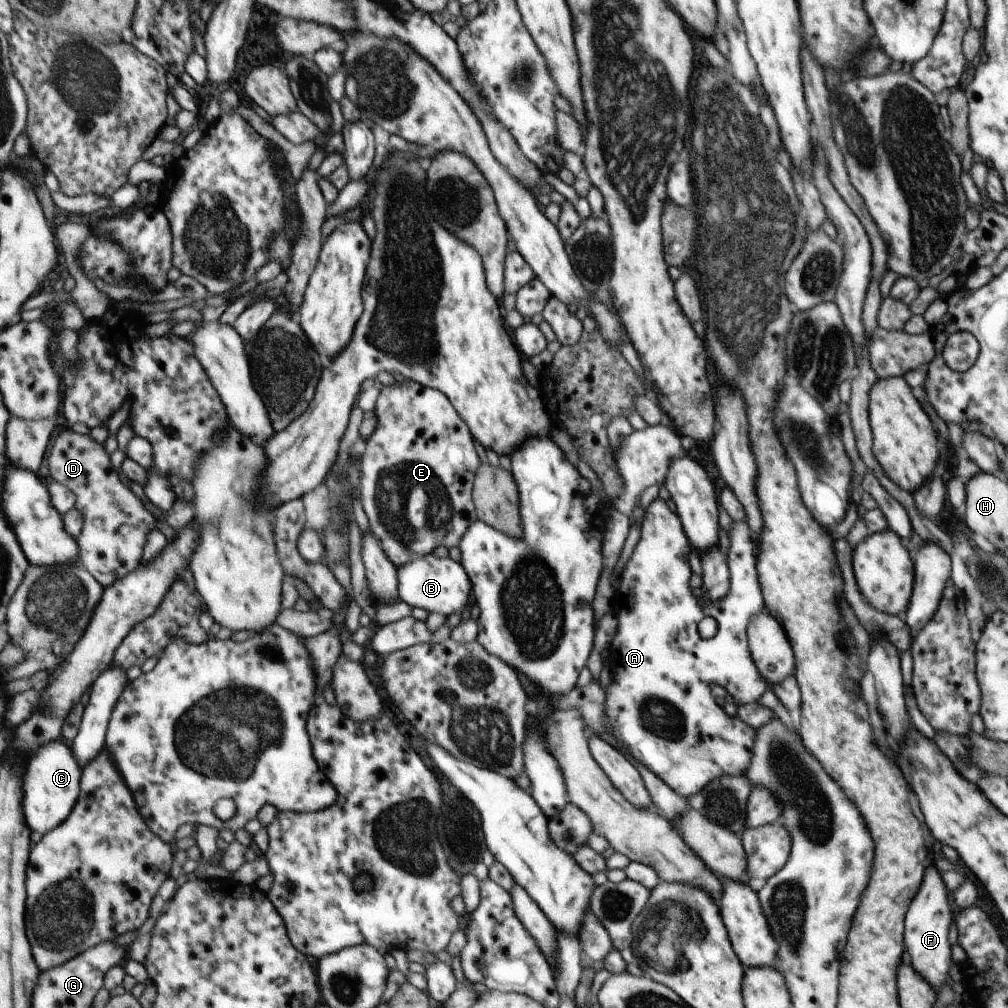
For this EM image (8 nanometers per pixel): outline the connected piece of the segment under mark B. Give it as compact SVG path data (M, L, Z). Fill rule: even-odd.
M431 553L396 569L396 576L400 601L411 608L419 608L443 617L461 612L472 588L470 578L460 562L453 562L448 557L436 558Z

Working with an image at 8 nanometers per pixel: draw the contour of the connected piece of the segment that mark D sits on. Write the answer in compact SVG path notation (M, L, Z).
M72 429L64 430L55 439L49 454L49 468L51 468L51 476L54 480L50 486L50 493L55 508L64 515L75 508L84 514L84 527L77 540L85 568L91 571L103 587L115 585L143 564L147 540L158 525L155 516L143 506L143 502L122 481L120 474L114 469L109 454L105 452L103 444L95 442L89 434L78 434Z

